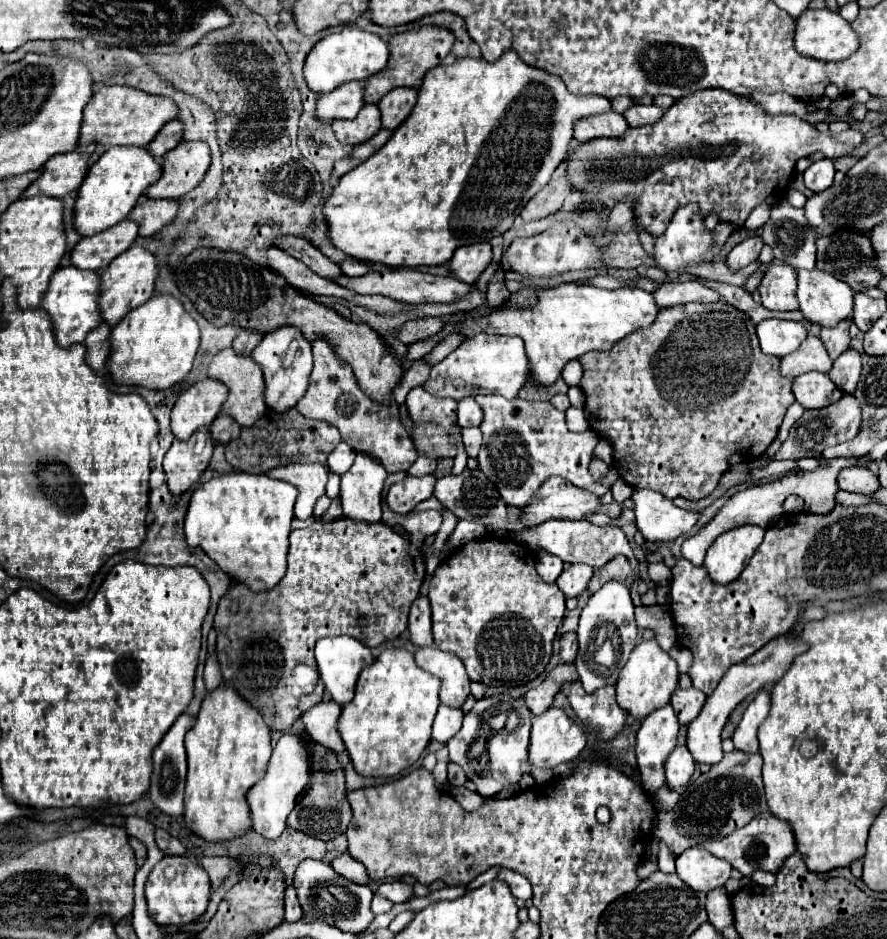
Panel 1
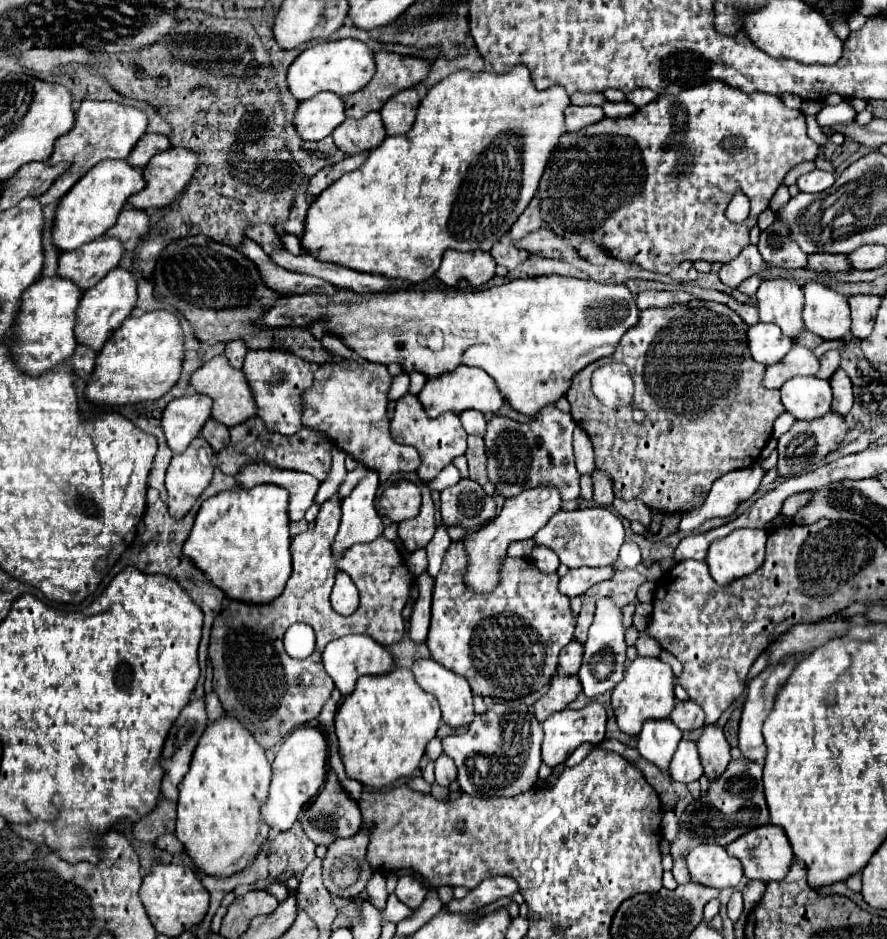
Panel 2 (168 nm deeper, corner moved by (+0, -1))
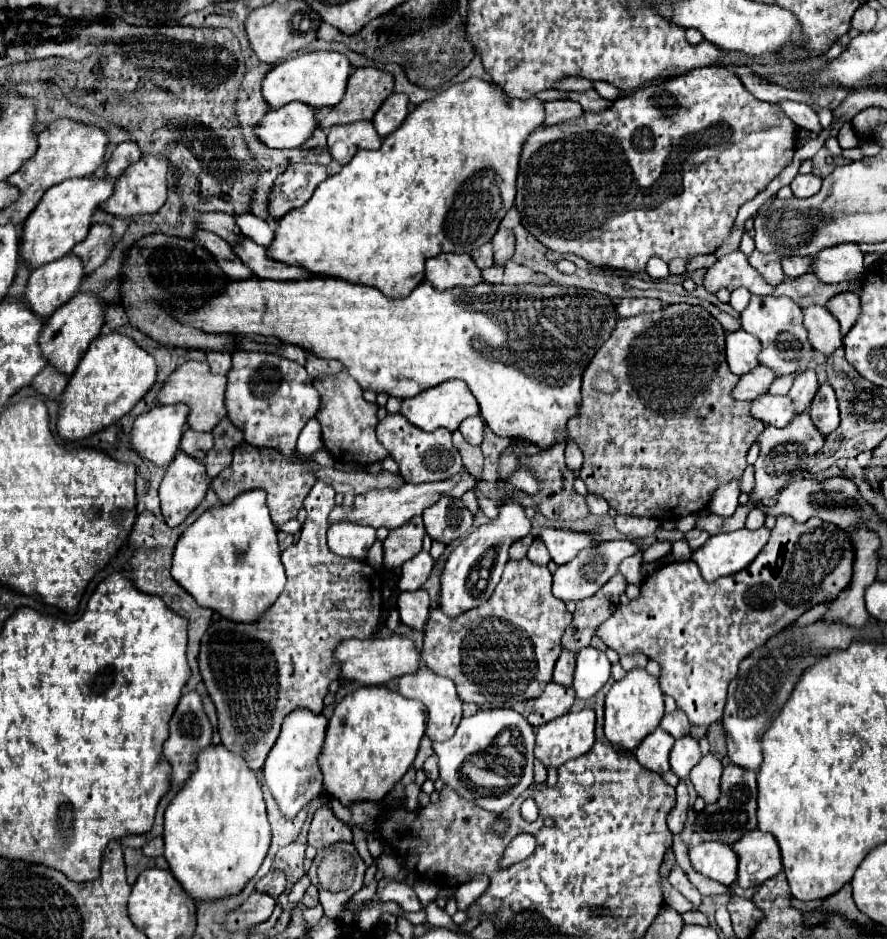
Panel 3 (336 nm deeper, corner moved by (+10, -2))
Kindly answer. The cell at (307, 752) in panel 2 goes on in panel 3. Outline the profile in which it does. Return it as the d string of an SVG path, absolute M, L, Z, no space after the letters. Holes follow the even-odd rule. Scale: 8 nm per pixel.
M305 709L289 713L281 727L279 739L265 761L263 767L265 785L269 787L285 819L293 819L303 809L303 805L319 797L323 791L323 773L319 767L319 755L325 741L325 729L327 729L327 719L323 715L313 715L311 711Z

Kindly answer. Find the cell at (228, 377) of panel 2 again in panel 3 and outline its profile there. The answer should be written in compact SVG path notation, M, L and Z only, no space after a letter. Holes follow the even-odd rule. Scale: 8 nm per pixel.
M189 361L177 367L169 379L165 381L163 391L157 395L157 401L161 405L167 403L187 403L189 405L189 427L197 431L213 431L213 427L227 417L225 411L225 389L227 389L227 377L225 375L215 375L209 369L209 363L197 363Z

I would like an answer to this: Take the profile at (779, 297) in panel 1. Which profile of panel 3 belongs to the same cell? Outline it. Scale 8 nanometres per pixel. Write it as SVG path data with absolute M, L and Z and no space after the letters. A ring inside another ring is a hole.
M751 295L749 305L741 313L741 327L747 333L753 333L761 339L761 365L773 367L779 375L789 375L799 369L809 369L813 365L811 353L813 347L807 341L805 327L803 327L803 313L801 307L789 297L773 297L773 295Z

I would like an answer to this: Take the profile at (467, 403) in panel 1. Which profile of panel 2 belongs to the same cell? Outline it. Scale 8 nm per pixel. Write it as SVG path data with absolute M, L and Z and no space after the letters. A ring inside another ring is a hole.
M465 410L463 414L459 414L459 418L467 434L477 434L477 436L485 434L485 426L487 426L485 414L479 414L475 410Z

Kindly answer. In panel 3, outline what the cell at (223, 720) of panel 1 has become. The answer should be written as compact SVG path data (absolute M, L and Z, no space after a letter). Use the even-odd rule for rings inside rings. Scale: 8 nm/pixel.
M211 743L209 747L201 749L195 759L195 771L191 771L189 779L165 811L163 839L169 869L175 873L175 879L185 887L185 891L189 891L191 899L219 899L239 893L261 867L271 841L261 785L247 761L241 759L241 755L229 751L223 743Z

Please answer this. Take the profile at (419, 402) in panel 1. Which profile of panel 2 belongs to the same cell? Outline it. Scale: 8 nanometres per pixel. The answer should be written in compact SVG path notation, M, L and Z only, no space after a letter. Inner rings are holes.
M405 394L401 400L397 400L397 408L391 420L391 438L399 444L413 446L419 452L421 464L417 468L417 474L421 480L433 480L445 466L449 466L457 456L465 454L467 448L467 432L463 430L459 416L449 412L435 420L427 418L421 402L417 396Z

